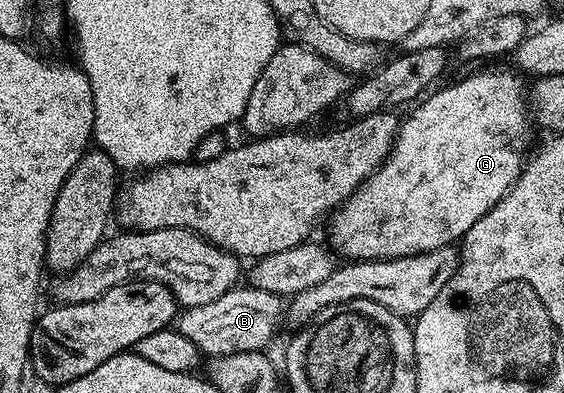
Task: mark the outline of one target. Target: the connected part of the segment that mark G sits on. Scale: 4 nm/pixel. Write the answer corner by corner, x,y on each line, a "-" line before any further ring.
507,67
507,69
486,69
483,73
474,73
471,77
456,82
455,85
446,85
443,89
435,88
429,95
423,96
409,110
411,113
407,117
401,118
398,134
390,149
390,154
386,156
386,162
343,203
341,209
329,218
329,248
335,254
341,255
343,253
343,258
351,261
379,261
380,259
400,259
408,255
420,255
428,251
436,251
445,245
454,245
461,242
462,236
468,231
468,227
472,227
472,223
476,223
476,219
480,219
496,203
500,203
500,199
504,199
504,195
514,186
516,179
522,174
522,166
528,156
528,150
531,148
530,129
532,130
532,125
528,120
528,89
525,84
522,86
521,79
523,80
510,67

